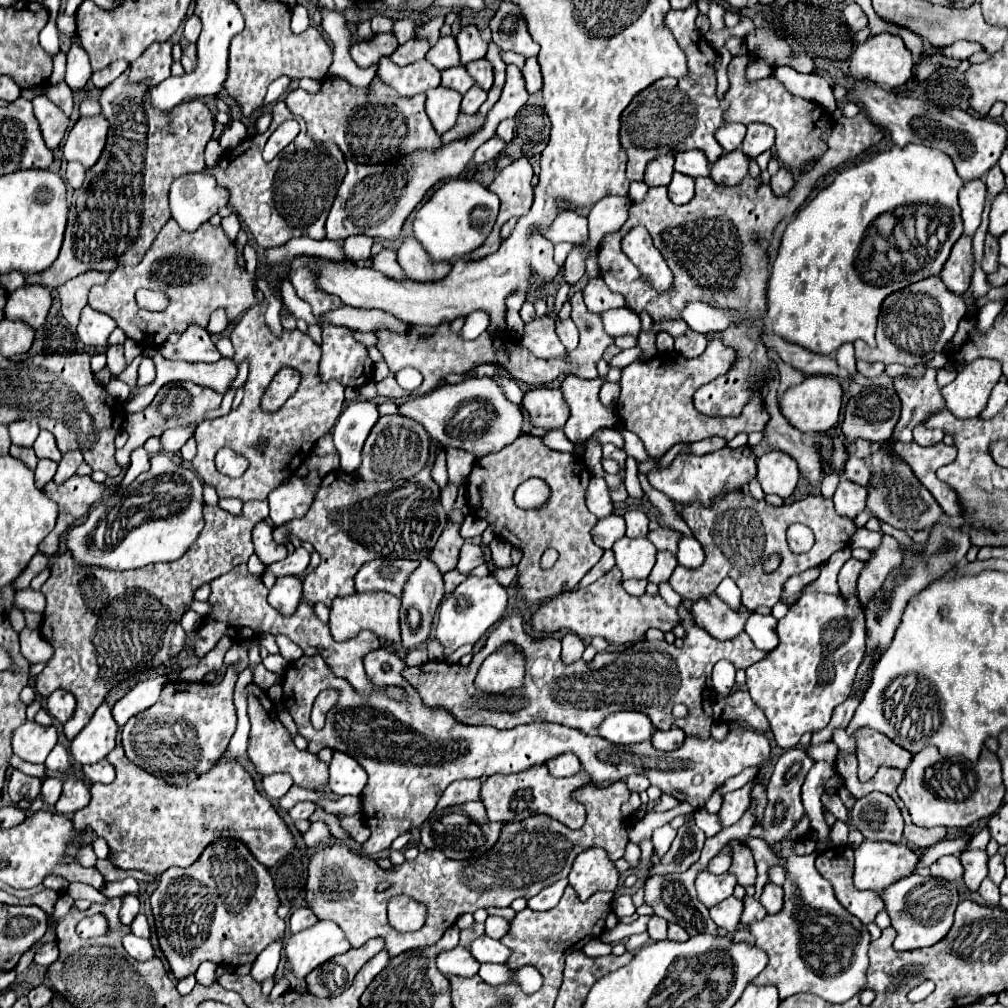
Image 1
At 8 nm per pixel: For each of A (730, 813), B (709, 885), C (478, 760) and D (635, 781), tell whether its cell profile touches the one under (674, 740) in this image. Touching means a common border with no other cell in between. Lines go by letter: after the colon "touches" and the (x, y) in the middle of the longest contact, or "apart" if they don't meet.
A: apart
B: apart
C: touches (665, 750)
D: apart

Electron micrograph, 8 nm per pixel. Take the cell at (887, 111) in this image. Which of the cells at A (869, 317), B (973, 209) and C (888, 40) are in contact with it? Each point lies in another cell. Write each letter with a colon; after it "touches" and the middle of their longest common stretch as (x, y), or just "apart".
A: touches (936, 148)
B: touches (973, 178)
C: touches (874, 82)

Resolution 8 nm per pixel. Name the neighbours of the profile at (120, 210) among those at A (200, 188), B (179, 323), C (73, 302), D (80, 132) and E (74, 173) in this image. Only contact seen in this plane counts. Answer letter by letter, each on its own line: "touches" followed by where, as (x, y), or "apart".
A: touches (172, 182)
B: touches (145, 252)
C: touches (94, 270)
D: touches (104, 143)
E: touches (83, 181)

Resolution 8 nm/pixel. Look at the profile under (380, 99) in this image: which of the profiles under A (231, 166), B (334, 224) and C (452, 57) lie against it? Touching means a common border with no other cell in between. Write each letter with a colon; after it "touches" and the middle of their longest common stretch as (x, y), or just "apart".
A: touches (320, 140)
B: touches (393, 158)
C: apart

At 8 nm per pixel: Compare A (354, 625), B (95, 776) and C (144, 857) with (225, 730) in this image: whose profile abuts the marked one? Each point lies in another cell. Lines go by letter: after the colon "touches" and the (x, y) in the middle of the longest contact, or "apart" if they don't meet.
A: apart
B: apart
C: touches (163, 778)

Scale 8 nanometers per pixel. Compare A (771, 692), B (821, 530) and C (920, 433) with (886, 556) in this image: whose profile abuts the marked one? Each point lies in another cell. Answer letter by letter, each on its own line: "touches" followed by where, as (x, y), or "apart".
A: touches (859, 600)
B: apart
C: apart

